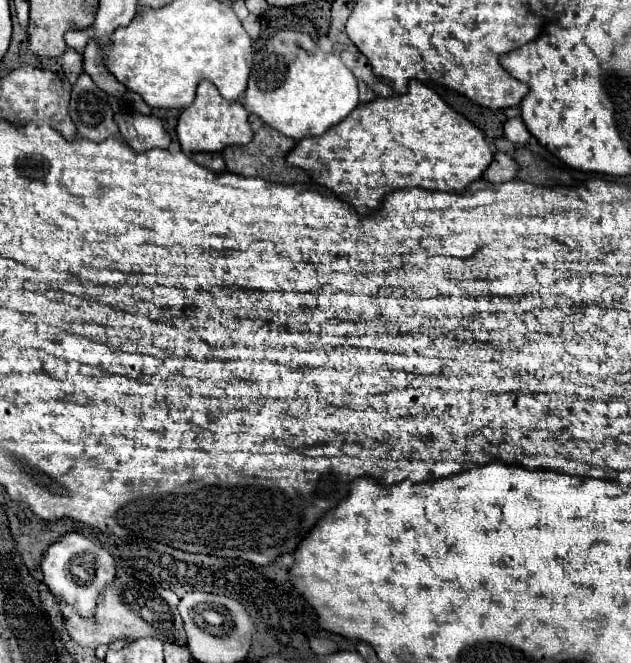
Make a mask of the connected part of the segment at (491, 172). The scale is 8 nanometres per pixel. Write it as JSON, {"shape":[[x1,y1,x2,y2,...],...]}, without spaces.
{"shape":[[496,153,494,155,494,161,488,165,488,169,484,171,484,179,490,181,490,183,504,183,504,181,510,181,510,179,516,179,518,175,518,165,516,161,506,155,506,153]]}

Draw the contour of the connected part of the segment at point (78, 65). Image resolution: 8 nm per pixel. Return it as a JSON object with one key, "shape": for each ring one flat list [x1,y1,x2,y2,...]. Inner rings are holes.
{"shape":[[68,47,62,55,62,69,64,69,64,75,66,75,68,83,76,83,78,75,82,73,82,55]]}

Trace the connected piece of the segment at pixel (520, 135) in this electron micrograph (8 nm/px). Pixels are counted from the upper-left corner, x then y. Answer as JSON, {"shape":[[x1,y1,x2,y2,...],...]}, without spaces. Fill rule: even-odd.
{"shape":[[520,117,508,119,504,125,504,133,506,133,506,139,512,143,526,143,530,139,530,133]]}

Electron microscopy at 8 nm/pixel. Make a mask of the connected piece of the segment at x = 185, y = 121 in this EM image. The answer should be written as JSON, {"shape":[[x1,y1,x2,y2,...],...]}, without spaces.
{"shape":[[202,81,196,91,196,99,190,107,186,107,180,113,178,119,178,141,182,145,184,153,196,153,196,151,222,151,230,145,246,145,252,139,252,129,248,123,248,111,240,101,226,101,214,83]]}

